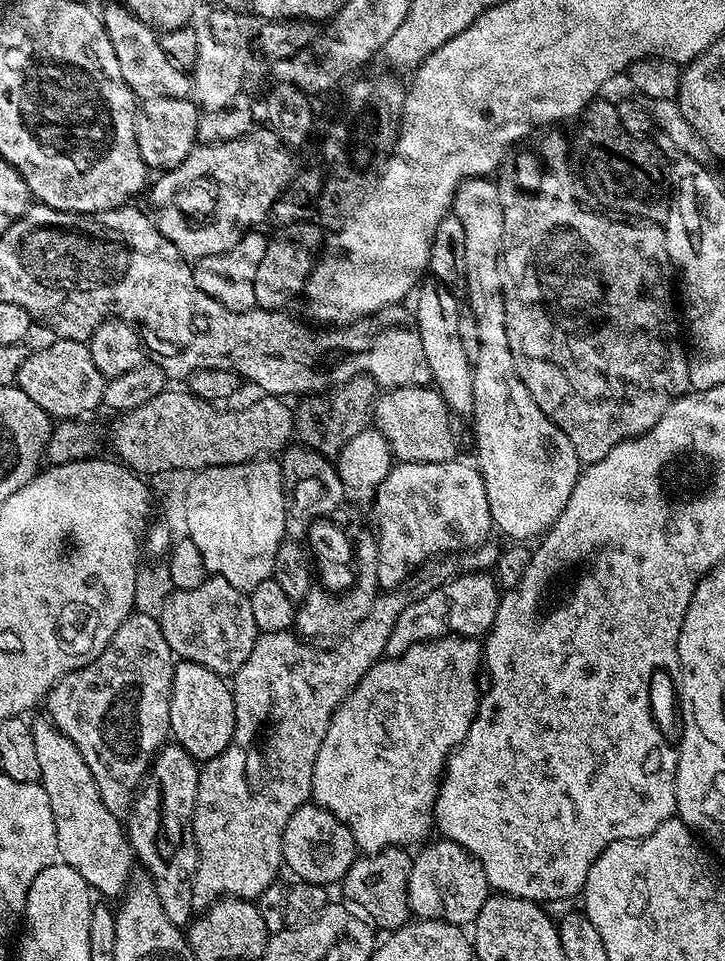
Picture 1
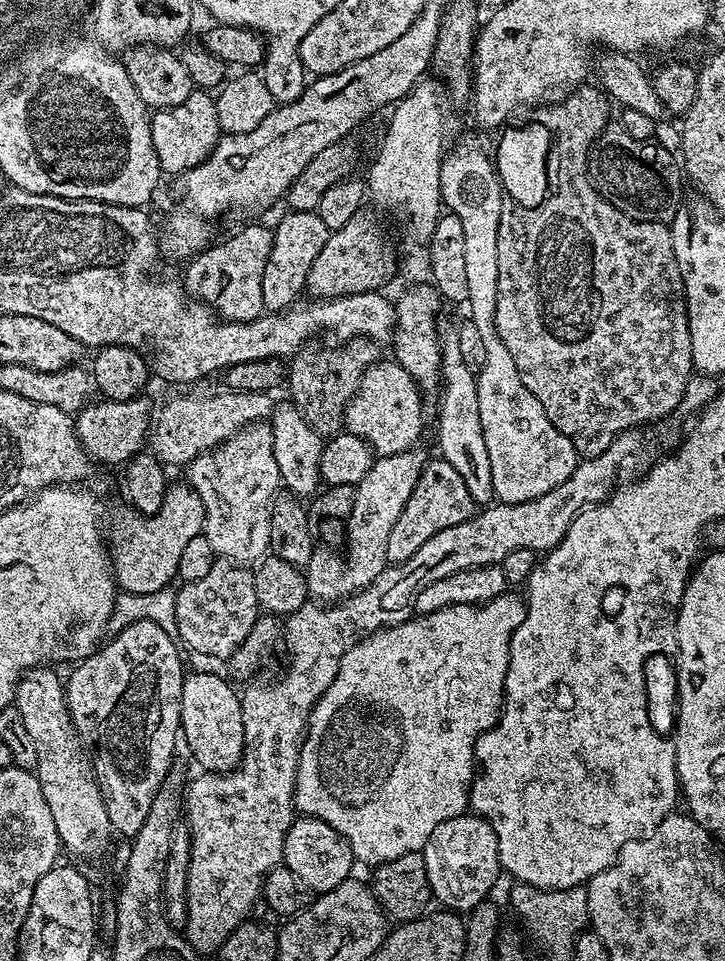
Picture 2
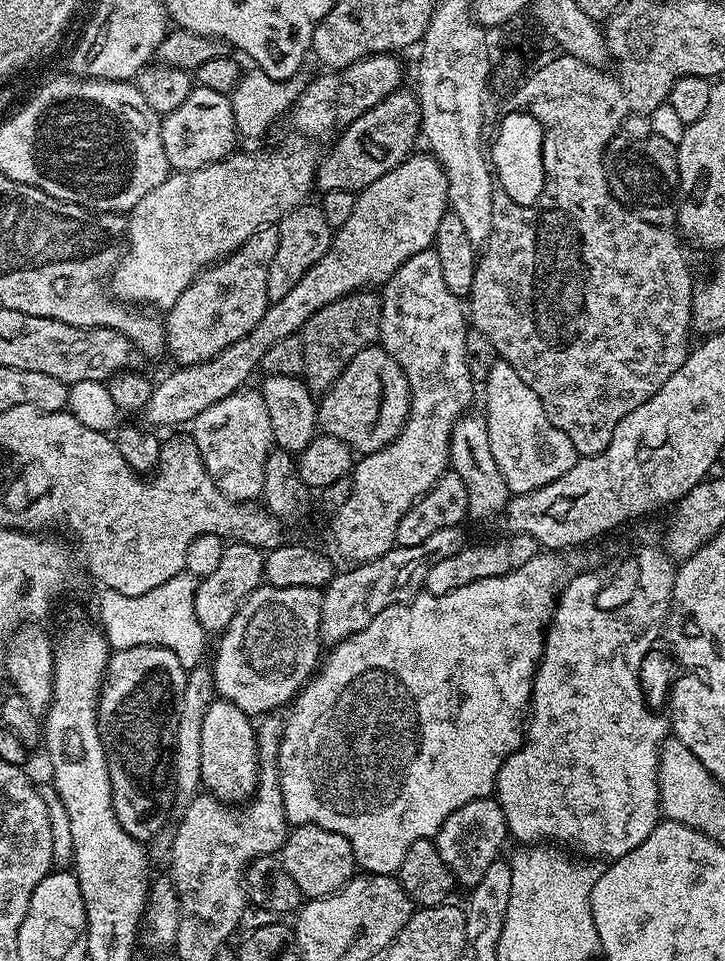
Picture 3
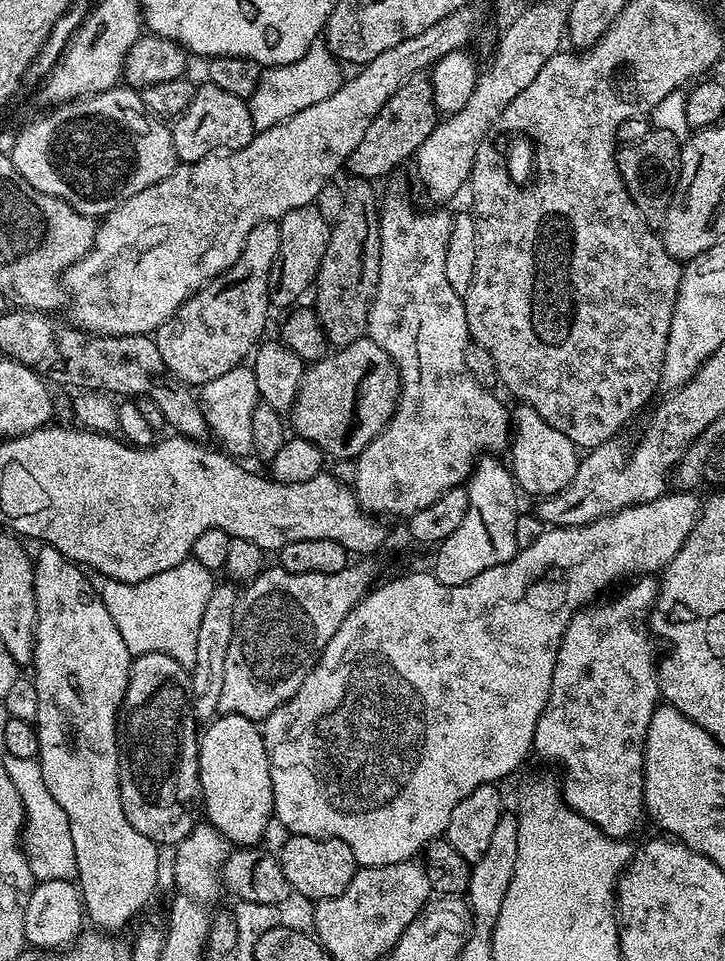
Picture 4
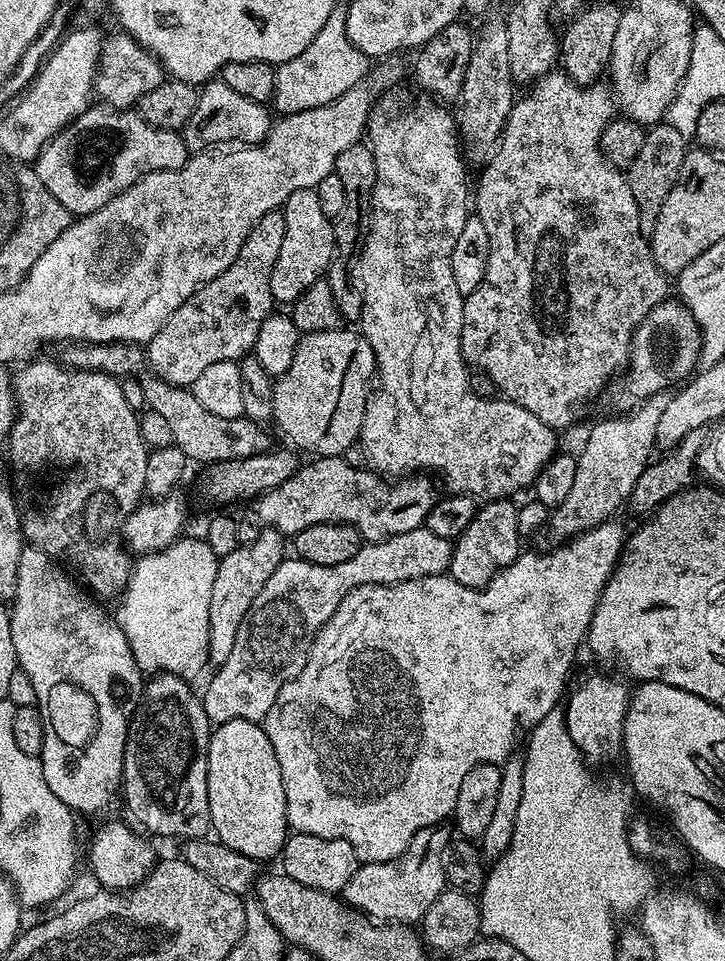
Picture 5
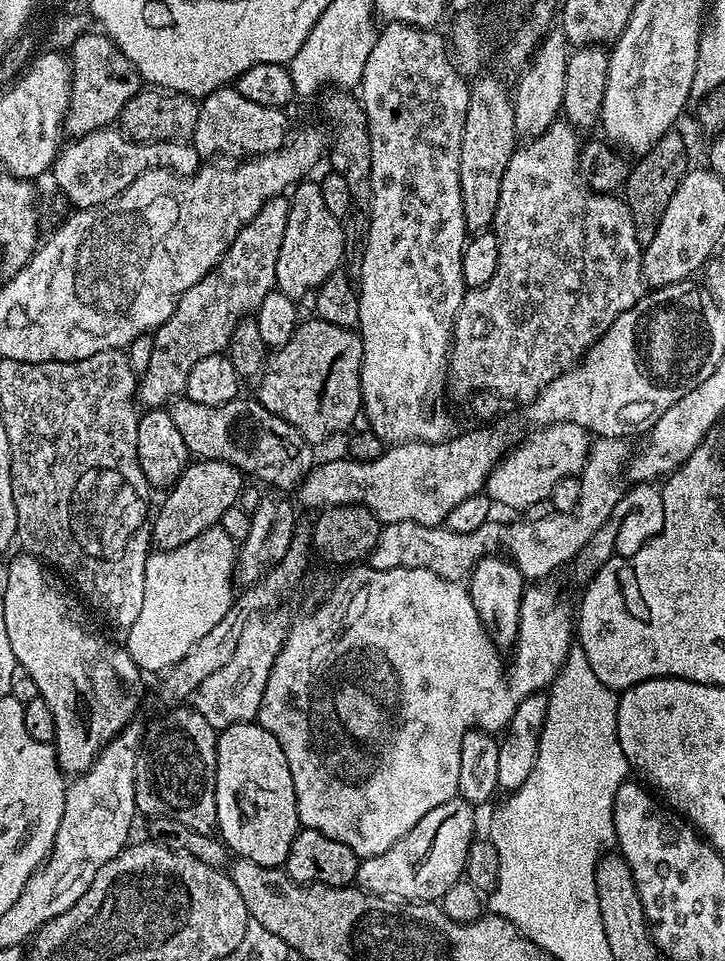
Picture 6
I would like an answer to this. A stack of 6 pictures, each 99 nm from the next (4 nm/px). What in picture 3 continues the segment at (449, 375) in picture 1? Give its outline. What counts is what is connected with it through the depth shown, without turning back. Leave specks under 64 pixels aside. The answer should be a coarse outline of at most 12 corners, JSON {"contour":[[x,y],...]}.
{"contour":[[479,411],[454,426],[448,459],[473,521],[499,517],[510,493]]}

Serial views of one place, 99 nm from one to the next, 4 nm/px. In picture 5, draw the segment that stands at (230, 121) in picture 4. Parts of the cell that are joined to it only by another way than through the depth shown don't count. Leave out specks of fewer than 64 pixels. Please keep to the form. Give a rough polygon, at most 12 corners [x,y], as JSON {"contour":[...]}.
{"contour":[[213,78],[182,135],[189,150],[251,146],[269,109]]}

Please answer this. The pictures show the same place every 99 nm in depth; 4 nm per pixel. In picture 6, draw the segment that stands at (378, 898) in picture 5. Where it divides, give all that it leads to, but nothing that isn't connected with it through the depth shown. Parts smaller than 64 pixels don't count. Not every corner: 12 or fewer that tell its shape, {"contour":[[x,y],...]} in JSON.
{"contour":[[473,805],[434,806],[357,863],[373,896],[436,902],[464,876]]}

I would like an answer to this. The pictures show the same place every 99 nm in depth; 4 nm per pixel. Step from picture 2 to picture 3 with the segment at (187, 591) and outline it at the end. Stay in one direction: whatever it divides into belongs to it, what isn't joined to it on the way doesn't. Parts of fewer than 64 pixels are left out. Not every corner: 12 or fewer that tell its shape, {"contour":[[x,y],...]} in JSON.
{"contour":[[229,543],[197,583],[205,633],[227,630],[264,580],[265,553]]}

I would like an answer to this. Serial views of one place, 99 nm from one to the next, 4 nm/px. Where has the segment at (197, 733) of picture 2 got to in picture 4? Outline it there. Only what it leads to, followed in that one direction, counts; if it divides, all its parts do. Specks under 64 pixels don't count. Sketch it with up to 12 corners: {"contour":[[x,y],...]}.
{"contour":[[217,715],[200,736],[202,812],[232,846],[274,820],[257,721]]}

